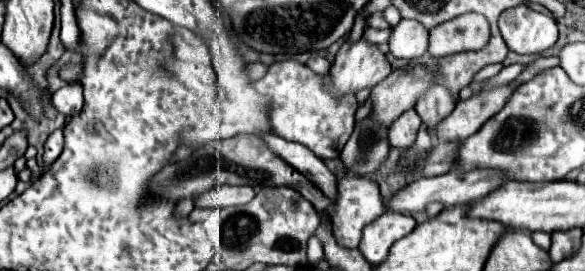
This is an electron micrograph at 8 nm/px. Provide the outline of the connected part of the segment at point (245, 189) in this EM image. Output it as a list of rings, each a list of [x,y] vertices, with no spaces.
[[[216,186],[214,190],[198,196],[194,200],[196,208],[224,208],[224,206],[240,206],[254,198],[254,190],[250,186]]]

